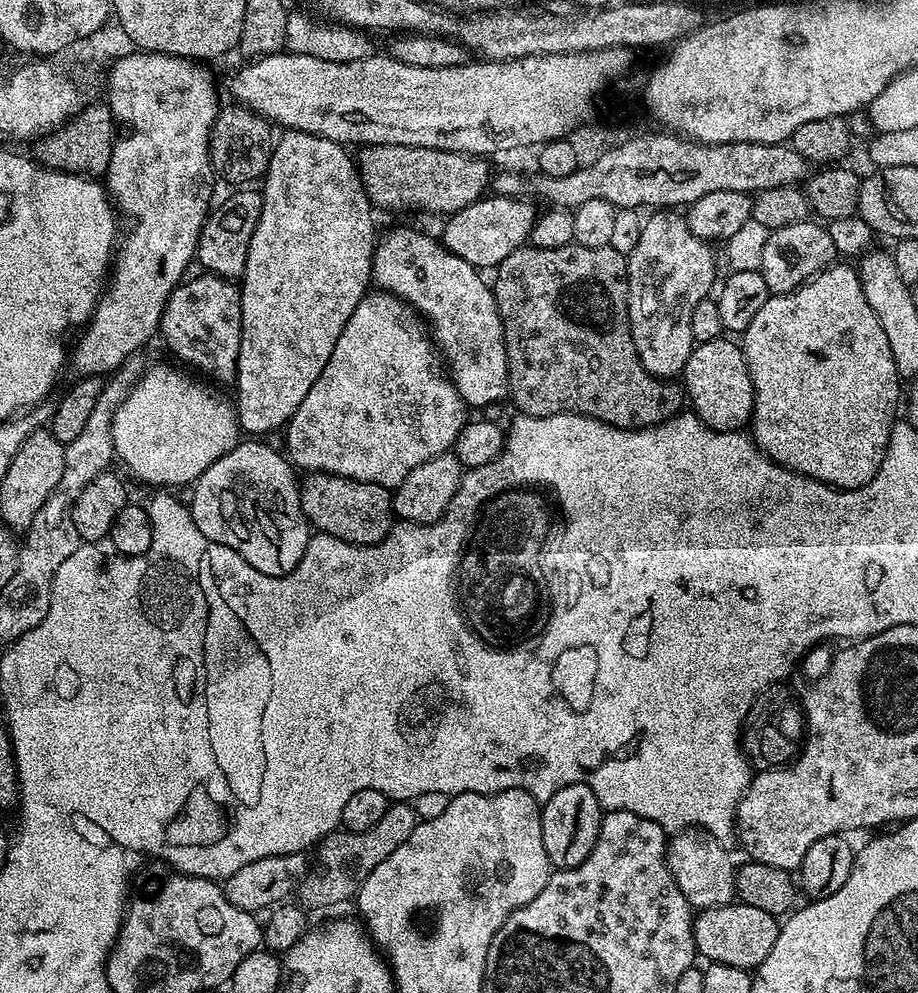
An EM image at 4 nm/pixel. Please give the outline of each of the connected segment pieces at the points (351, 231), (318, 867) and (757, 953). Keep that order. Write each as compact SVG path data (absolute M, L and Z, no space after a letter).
M291 130L283 133L284 137L275 141L268 173L262 178L262 214L258 218L258 226L254 230L254 238L250 238L248 247L248 257L240 290L240 309L242 310L242 330L240 331L240 349L238 350L238 370L234 381L236 388L236 400L234 407L239 419L241 429L249 437L264 438L267 432L272 432L275 428L283 429L288 420L302 406L302 398L310 394L310 386L318 382L318 374L330 362L330 354L334 354L334 345L338 342L338 334L350 322L350 314L362 302L362 298L369 291L372 278L372 252L376 248L378 231L376 224L372 221L374 205L368 200L366 190L362 186L360 170L355 159L348 157L349 149L345 145L334 142L330 138L322 138L318 134L306 134L305 132L293 132Z
M392 802L389 803L386 814L382 814L382 819L375 826L370 826L370 830L337 830L325 836L315 849L316 860L314 856L308 877L299 886L299 903L308 910L332 908L347 900L349 903L360 891L362 882L366 882L374 866L382 866L382 862L386 862L386 858L390 858L390 854L394 854L394 850L398 850L398 846L402 846L402 842L406 842L410 834L414 834L417 823L418 817L411 803Z
M739 902L697 911L692 922L696 951L703 959L705 956L705 961L749 970L759 968L766 954L774 950L779 933L777 917L766 914L766 910L758 910L758 906L746 906Z

